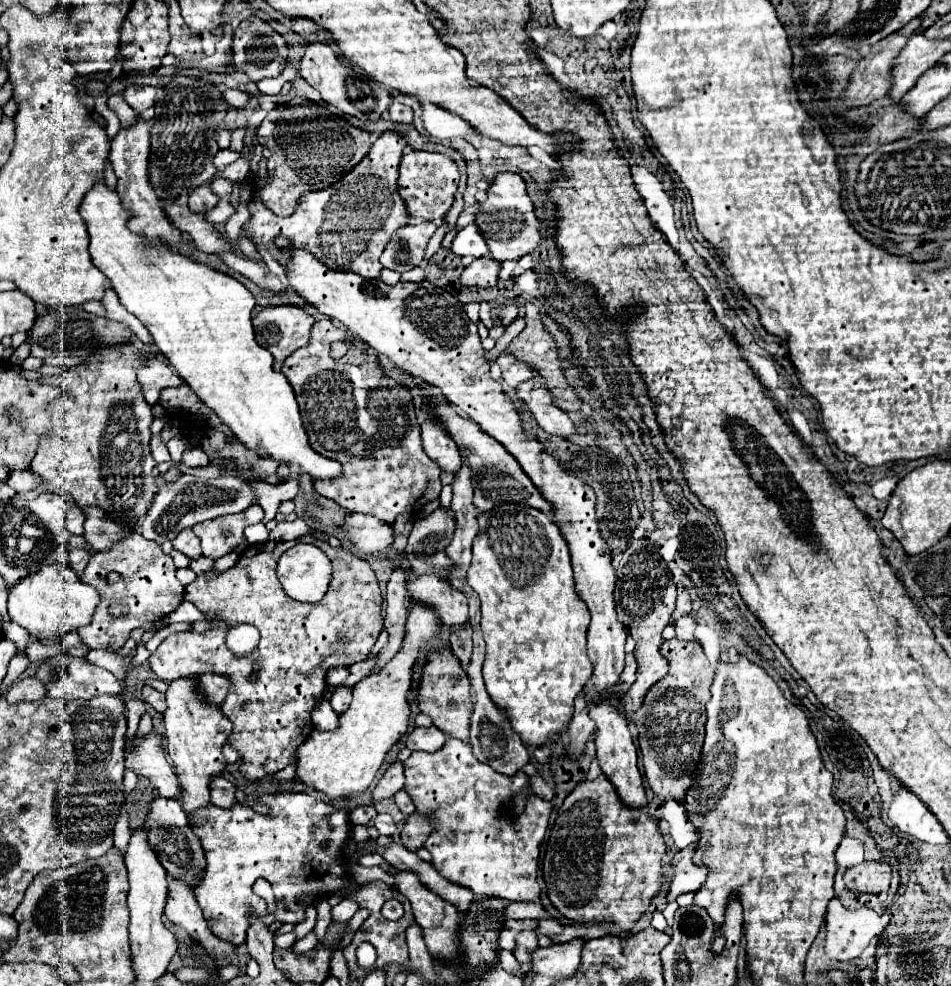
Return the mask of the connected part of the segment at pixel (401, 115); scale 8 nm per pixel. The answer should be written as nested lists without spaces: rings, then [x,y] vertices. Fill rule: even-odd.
[[[393,102],[391,108],[389,108],[389,118],[393,122],[401,122],[401,124],[411,124],[413,122],[413,110],[405,104],[399,104],[399,102]]]

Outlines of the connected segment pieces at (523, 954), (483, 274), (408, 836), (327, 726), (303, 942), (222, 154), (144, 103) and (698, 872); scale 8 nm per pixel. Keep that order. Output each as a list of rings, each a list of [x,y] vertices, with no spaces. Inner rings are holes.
[[[521,932],[515,936],[513,956],[517,958],[519,964],[525,964],[525,962],[529,962],[529,956],[535,948],[537,948],[537,934],[535,932]]]
[[[479,258],[473,260],[461,274],[459,282],[463,286],[479,286],[479,288],[491,288],[497,284],[499,274],[499,262],[493,262],[491,258]]]
[[[415,812],[411,818],[407,818],[407,822],[405,822],[403,830],[401,830],[401,842],[403,842],[403,846],[405,846],[407,850],[411,850],[411,852],[423,848],[427,836],[429,836],[429,832],[431,832],[431,826],[433,826],[431,818],[419,816],[419,814]]]
[[[323,700],[323,702],[317,704],[311,720],[313,720],[313,724],[315,724],[317,730],[333,730],[333,728],[337,728],[337,724],[339,724],[339,722],[337,722],[339,716],[333,712],[329,700]]]
[[[309,932],[305,938],[301,938],[301,940],[297,940],[295,942],[295,946],[293,946],[293,950],[297,952],[297,954],[303,954],[303,952],[309,952],[309,950],[313,950],[315,946],[317,946],[317,934],[315,932]]]
[[[220,149],[218,154],[215,155],[215,158],[213,159],[215,167],[222,167],[222,169],[217,169],[219,171],[223,171],[225,167],[228,165],[234,163],[239,158],[243,157],[243,152],[234,152],[230,149]]]
[[[131,84],[123,90],[123,98],[135,112],[143,112],[143,110],[155,106],[155,88]]]
[[[695,844],[687,846],[685,850],[679,850],[673,858],[673,876],[671,876],[671,886],[667,900],[675,900],[681,894],[687,892],[697,892],[707,876],[705,866],[695,866],[691,862],[691,856],[695,852]]]

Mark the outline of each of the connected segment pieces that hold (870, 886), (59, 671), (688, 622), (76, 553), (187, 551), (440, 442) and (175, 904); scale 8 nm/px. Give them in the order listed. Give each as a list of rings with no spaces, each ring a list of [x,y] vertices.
[[[863,862],[845,872],[845,884],[851,892],[881,894],[889,890],[891,866],[883,862]]]
[[[63,654],[63,656],[43,662],[35,676],[39,680],[45,680],[47,694],[53,698],[65,698],[65,700],[85,698],[85,700],[89,700],[99,694],[121,694],[121,682],[109,670],[89,664],[85,658],[75,658],[71,654]]]
[[[683,616],[679,620],[673,622],[675,624],[675,632],[679,640],[693,640],[693,630],[695,630],[695,620],[691,616]]]
[[[73,548],[69,552],[69,566],[81,576],[83,570],[85,570],[85,566],[87,566],[87,562],[89,562],[89,558],[91,558],[89,550],[85,550],[85,548]]]
[[[191,528],[187,530],[181,530],[175,538],[173,538],[173,548],[183,552],[187,558],[191,560],[197,560],[203,552],[201,552],[201,544],[199,544],[199,538],[195,536],[195,532]]]
[[[425,416],[425,422],[421,424],[421,438],[423,438],[423,450],[425,454],[437,462],[441,472],[457,474],[461,468],[461,456],[455,448],[455,442],[447,438],[443,428],[431,420],[431,416]]]
[[[171,880],[167,888],[165,916],[177,926],[185,928],[191,938],[203,942],[203,948],[217,960],[229,958],[237,948],[225,940],[219,940],[207,926],[201,908],[195,900],[193,888],[183,880]]]

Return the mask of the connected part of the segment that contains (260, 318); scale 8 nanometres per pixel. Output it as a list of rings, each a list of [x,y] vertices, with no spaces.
[[[269,306],[253,318],[255,340],[281,364],[289,354],[307,346],[313,322],[299,306]]]

